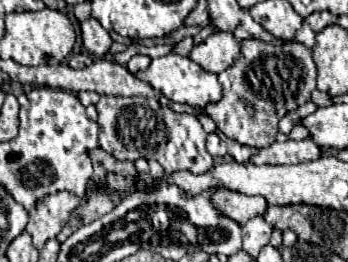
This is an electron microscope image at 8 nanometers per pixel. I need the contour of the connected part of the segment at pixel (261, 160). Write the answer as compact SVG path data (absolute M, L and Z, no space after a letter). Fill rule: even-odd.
M310 138L300 142L286 140L286 142L274 142L268 148L260 148L258 154L250 156L250 164L298 164L316 160L318 156L320 150Z

